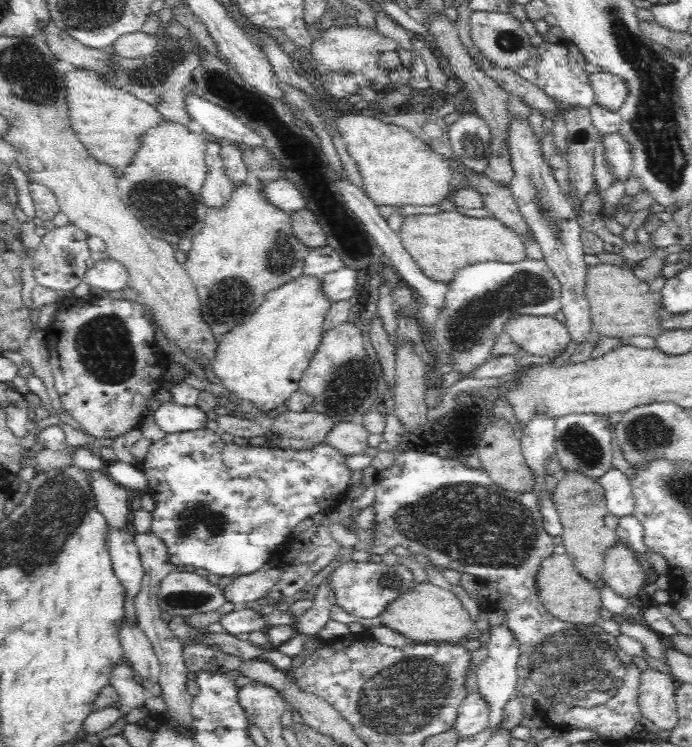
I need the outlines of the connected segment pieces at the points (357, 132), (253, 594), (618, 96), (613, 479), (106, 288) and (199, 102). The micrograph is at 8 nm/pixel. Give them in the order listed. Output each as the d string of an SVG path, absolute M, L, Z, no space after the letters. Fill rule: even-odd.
M343 112L334 116L333 124L356 164L362 188L376 206L437 205L448 195L448 187L457 181L444 155L434 152L420 138L400 126Z
M263 567L253 574L243 575L230 582L221 592L227 602L248 604L264 596L280 576L278 568Z
M596 72L588 75L588 84L594 93L593 105L608 112L618 113L623 99L626 98L626 87L618 78Z
M612 469L601 476L597 483L602 487L607 504L607 512L616 518L624 518L634 514L636 510L629 479L618 469Z
M112 258L98 261L92 268L87 268L82 277L84 284L88 284L94 292L101 294L122 290L126 287L127 280L124 267Z
M185 94L182 98L191 126L214 141L228 140L232 146L262 146L262 139L248 129L226 108L209 102L198 94Z

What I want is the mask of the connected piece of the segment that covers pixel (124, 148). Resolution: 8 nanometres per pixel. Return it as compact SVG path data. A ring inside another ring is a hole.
M73 70L64 73L64 102L68 108L70 127L86 152L96 160L114 168L128 166L138 146L138 135L150 126L162 122L154 108L132 95L111 90L102 85L98 74L88 70Z

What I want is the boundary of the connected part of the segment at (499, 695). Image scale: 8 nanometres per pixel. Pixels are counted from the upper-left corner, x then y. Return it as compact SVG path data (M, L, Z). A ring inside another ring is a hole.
M504 626L494 627L491 630L491 638L488 644L488 655L477 667L478 680L476 680L477 694L489 708L489 724L492 729L503 727L503 708L506 703L515 696L516 693L516 671L515 662L518 658L518 642L504 628Z

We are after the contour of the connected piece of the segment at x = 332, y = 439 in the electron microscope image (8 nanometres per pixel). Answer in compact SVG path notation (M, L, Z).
M340 422L335 424L327 433L324 444L342 454L360 454L368 448L368 434L360 425L360 422Z

